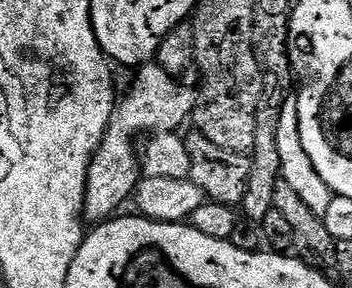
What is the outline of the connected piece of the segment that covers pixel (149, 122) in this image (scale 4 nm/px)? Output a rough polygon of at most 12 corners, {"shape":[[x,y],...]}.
{"shape":[[157,64],[117,99],[86,170],[84,218],[101,224],[140,181],[137,134],[189,119],[195,91]]}

